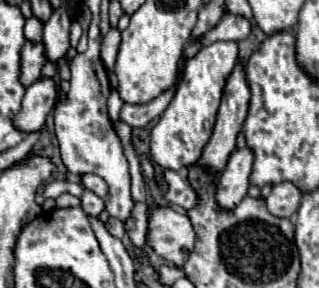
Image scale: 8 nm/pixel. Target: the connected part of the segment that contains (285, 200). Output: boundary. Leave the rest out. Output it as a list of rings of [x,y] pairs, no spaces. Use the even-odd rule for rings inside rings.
[[[282,181],[272,187],[270,195],[266,197],[266,203],[268,203],[268,211],[272,215],[292,217],[300,207],[300,199],[302,199],[302,191],[296,185],[292,185],[290,181]]]

